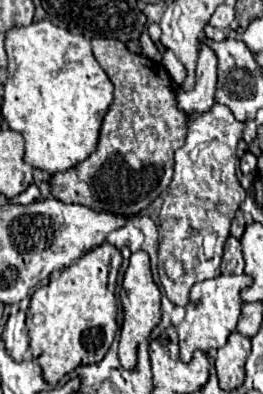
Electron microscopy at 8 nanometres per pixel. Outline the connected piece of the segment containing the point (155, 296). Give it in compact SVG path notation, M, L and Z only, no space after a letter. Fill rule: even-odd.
M137 250L131 254L129 268L123 278L121 288L121 304L123 304L123 328L121 328L121 340L119 340L119 360L125 370L135 370L137 364L137 348L139 344L151 334L151 330L161 322L161 292L157 284L153 282L151 268L149 268L149 254L145 250Z

